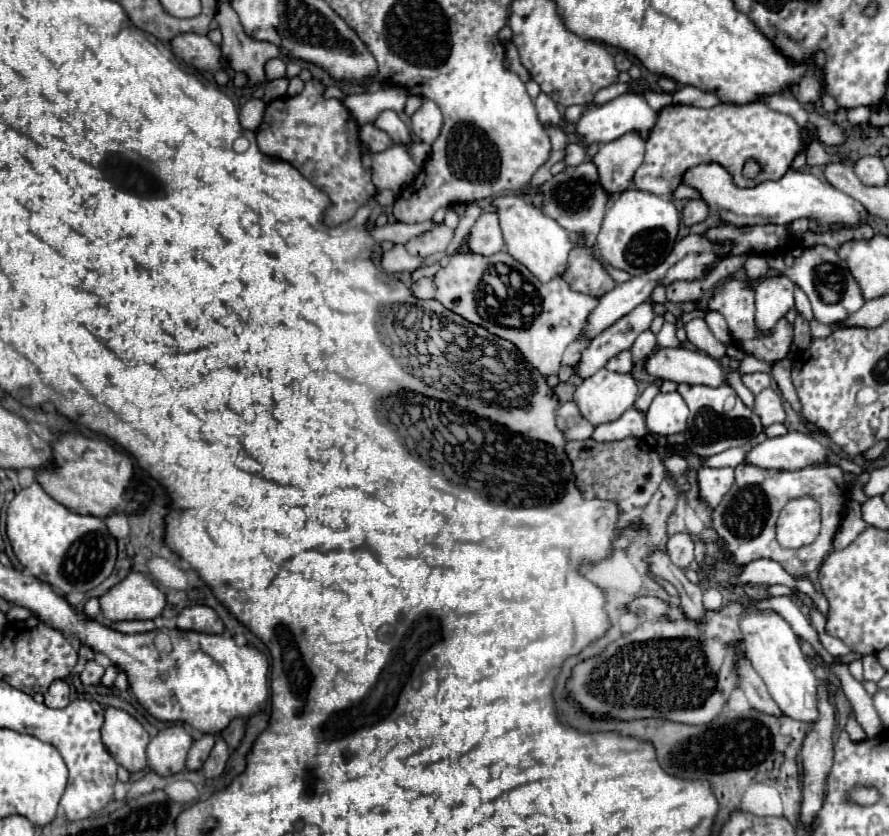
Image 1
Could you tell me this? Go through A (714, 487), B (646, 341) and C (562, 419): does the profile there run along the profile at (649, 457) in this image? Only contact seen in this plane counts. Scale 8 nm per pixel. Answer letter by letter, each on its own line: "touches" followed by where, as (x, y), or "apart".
A: apart
B: apart
C: touches (578, 439)

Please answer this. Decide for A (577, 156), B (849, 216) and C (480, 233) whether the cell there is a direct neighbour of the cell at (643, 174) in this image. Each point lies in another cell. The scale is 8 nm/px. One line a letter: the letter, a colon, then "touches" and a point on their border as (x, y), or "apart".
A: apart
B: touches (732, 174)
C: apart

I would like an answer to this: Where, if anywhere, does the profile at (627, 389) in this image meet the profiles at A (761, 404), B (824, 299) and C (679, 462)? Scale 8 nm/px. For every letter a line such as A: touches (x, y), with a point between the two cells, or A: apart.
A: apart
B: apart
C: apart

